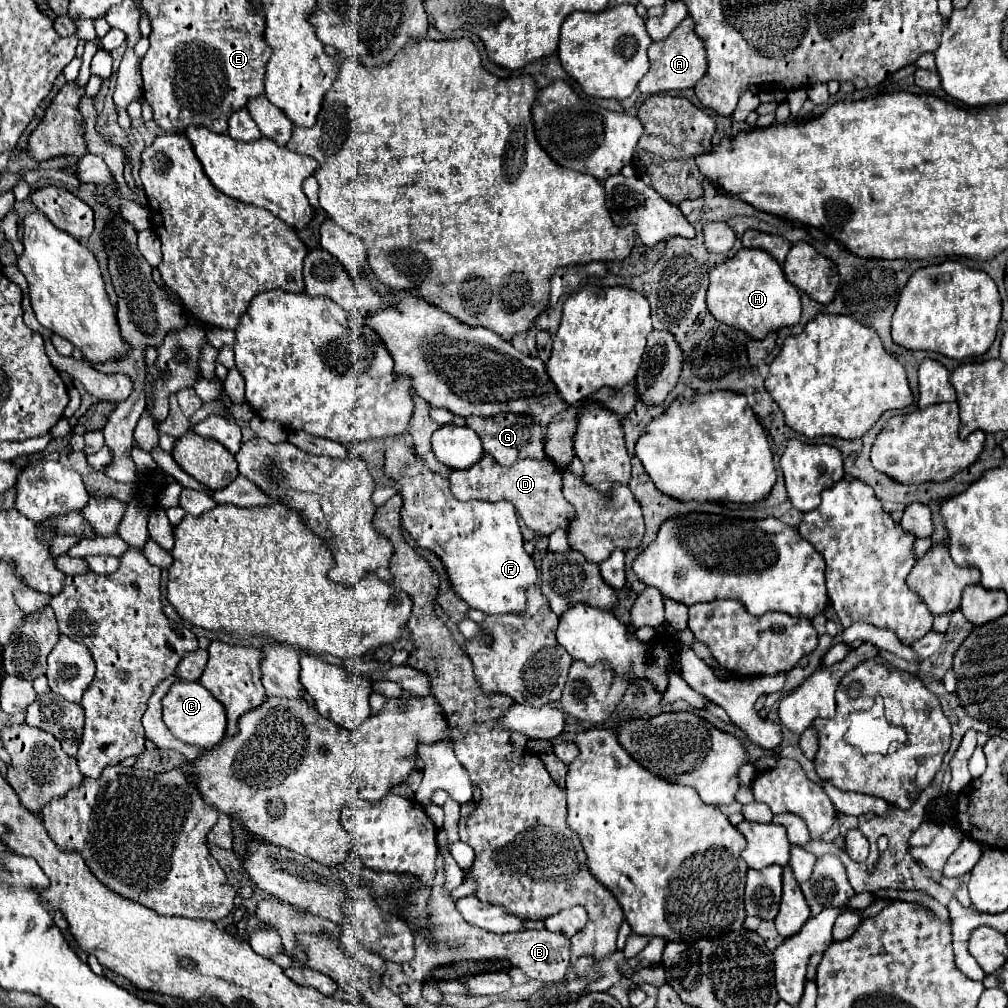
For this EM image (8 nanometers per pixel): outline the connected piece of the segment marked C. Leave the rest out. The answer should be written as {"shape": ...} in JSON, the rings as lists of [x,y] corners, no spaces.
{"shape":[[[175,681],[169,693],[163,697],[163,721],[167,729],[183,743],[211,749],[219,745],[225,737],[227,721],[225,721],[225,707],[219,703],[201,683],[197,681]]]}

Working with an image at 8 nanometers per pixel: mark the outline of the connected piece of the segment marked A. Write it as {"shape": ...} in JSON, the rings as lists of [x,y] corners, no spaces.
{"shape":[[[689,15],[679,23],[679,27],[675,27],[671,31],[671,35],[665,41],[651,43],[649,63],[651,63],[651,67],[649,67],[647,75],[639,81],[639,91],[641,93],[651,95],[651,93],[659,93],[659,91],[695,87],[695,83],[707,71],[707,57],[705,57],[703,41],[693,31],[693,19]]]}

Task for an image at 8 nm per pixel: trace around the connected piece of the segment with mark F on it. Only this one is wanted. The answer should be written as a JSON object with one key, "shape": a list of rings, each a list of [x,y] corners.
{"shape":[[[405,437],[389,439],[385,445],[385,473],[395,479],[403,497],[403,527],[417,545],[435,551],[447,567],[457,595],[469,607],[487,615],[523,613],[527,607],[527,587],[537,585],[537,569],[523,549],[523,535],[515,507],[509,501],[459,501],[451,495],[445,477],[429,471],[411,453]]]}

